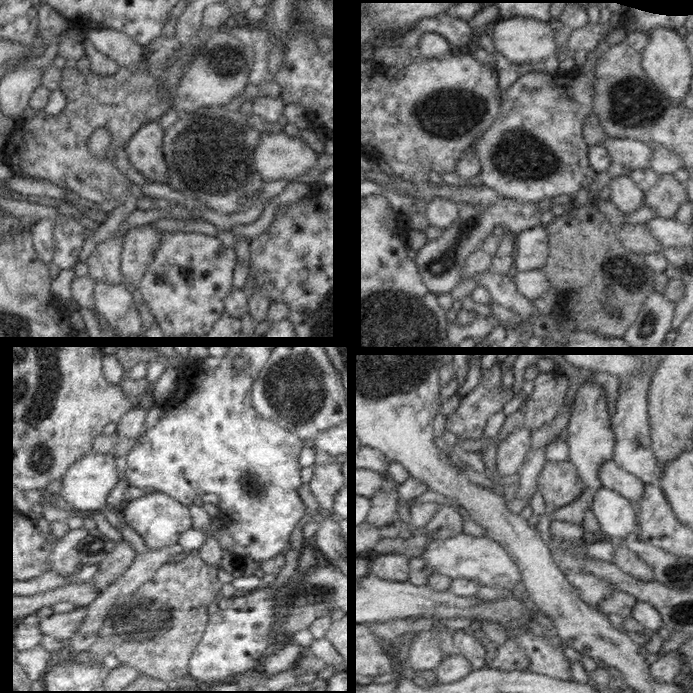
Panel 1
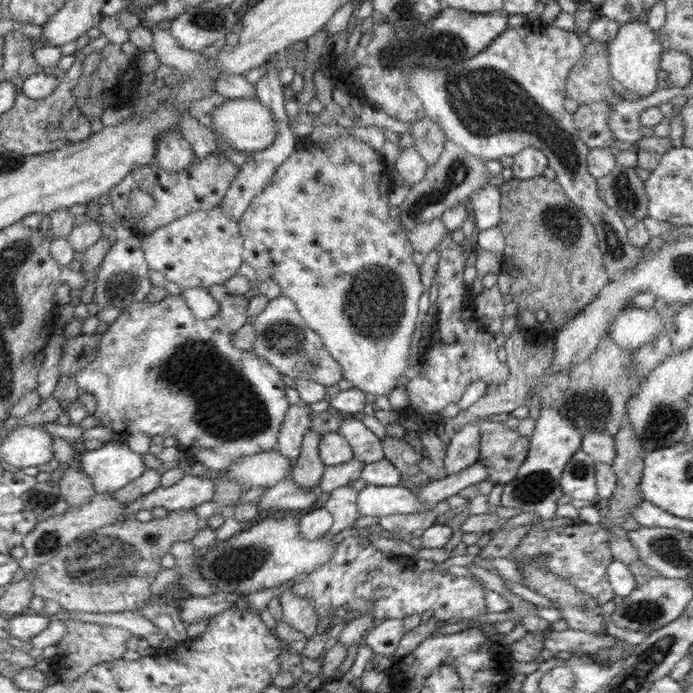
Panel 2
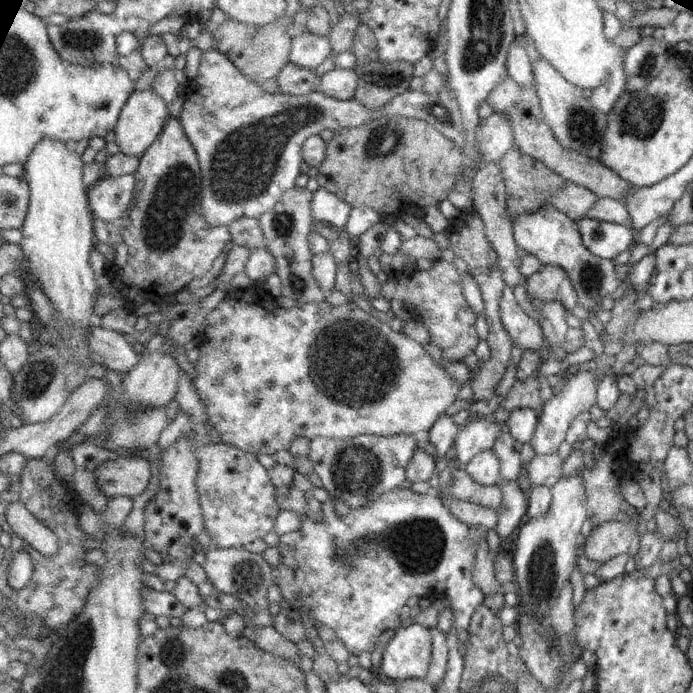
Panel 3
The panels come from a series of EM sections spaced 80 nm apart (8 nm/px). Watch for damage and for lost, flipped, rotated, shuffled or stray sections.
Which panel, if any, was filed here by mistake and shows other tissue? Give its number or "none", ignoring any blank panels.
none

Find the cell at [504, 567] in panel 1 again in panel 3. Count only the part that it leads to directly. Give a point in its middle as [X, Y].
[579, 394]

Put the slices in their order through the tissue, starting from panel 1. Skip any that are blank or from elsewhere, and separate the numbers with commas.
1, 3, 2

